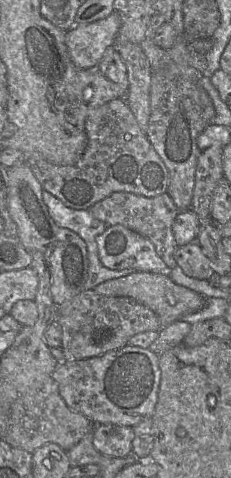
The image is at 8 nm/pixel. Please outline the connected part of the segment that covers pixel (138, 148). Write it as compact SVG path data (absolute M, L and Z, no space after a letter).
M125 99L111 100L90 112L85 131L86 149L73 165L55 165L38 154L26 154L27 164L45 191L77 210L88 210L116 192L156 197L167 191L168 170Z

